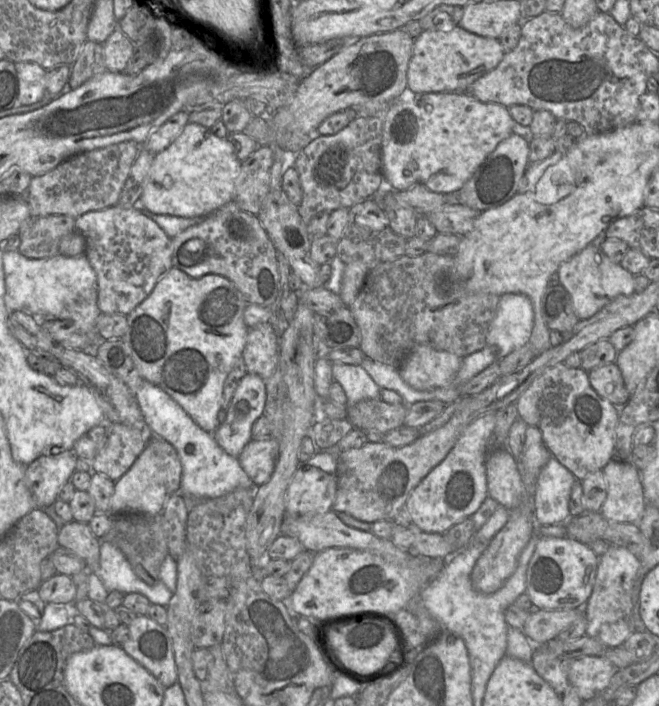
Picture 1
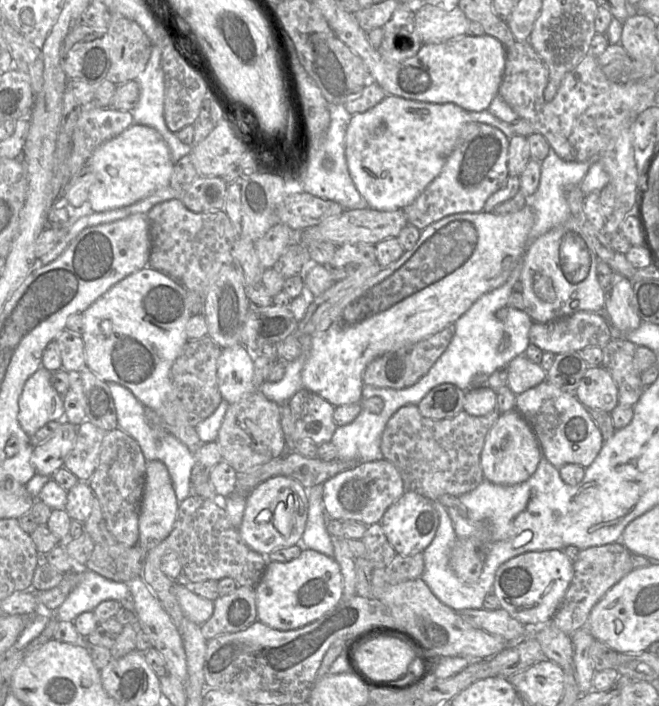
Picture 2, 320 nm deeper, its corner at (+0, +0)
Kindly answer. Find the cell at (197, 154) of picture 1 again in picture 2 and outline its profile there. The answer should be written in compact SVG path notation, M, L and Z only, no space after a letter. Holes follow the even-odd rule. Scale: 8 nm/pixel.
M133 123L99 146L87 165L94 175L88 204L93 212L105 212L129 206L157 189L169 186L174 163L167 144L154 128Z

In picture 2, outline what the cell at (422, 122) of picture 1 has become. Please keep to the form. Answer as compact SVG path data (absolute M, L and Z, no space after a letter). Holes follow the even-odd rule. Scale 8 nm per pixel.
M386 96L366 112L352 115L346 129L345 157L350 177L367 206L379 211L395 211L411 204L441 172L462 128L468 123L468 113L453 103L436 104Z

